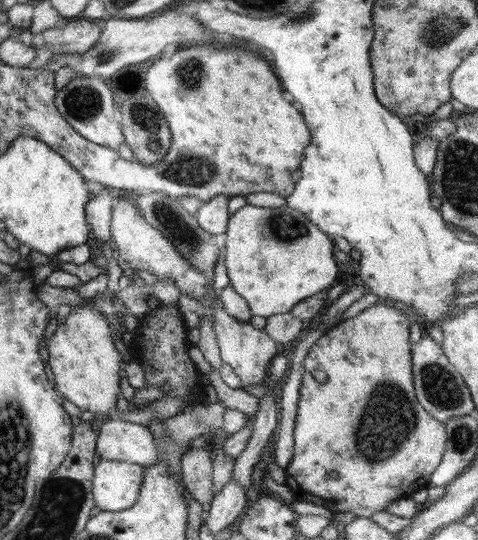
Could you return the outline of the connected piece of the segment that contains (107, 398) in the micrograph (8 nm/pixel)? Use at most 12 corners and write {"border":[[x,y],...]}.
{"border":[[76,306],[48,345],[57,391],[106,416],[120,369],[108,319]]}

